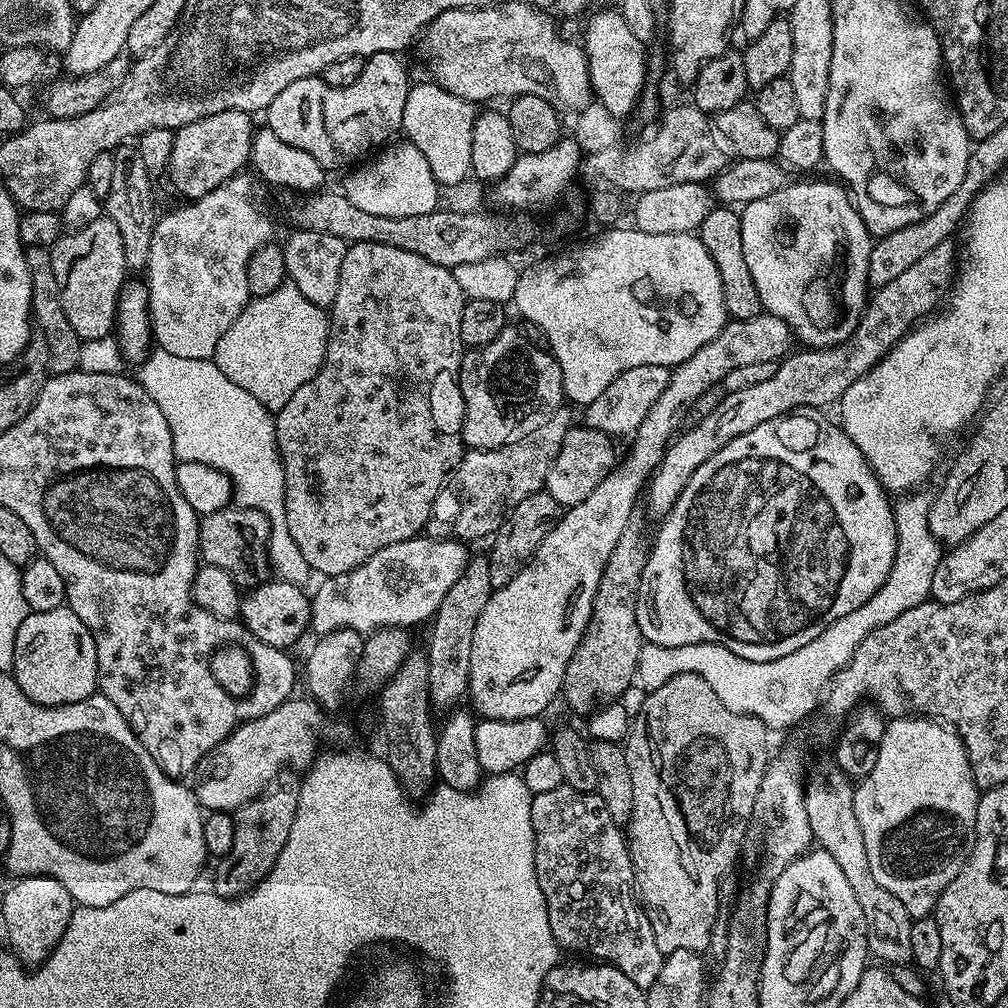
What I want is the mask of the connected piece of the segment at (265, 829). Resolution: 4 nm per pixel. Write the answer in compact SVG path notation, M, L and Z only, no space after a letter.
M281 774L250 802L236 809L234 813L234 846L224 856L219 857L216 877L211 887L220 896L235 898L249 892L260 880L270 874L278 854L282 854L282 846L286 846L286 838L290 838L290 826L294 826L294 818L298 810L300 797L300 780L297 777Z

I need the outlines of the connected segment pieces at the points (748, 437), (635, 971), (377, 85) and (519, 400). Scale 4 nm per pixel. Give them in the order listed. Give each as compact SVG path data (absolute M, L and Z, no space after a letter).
M789 414L762 422L749 433L734 438L694 471L694 476L686 483L673 508L663 517L664 526L656 541L653 544L651 541L644 573L640 576L636 613L640 635L647 643L667 648L686 646L693 643L694 638L707 637L704 635L708 632L708 624L713 624L720 632L710 636L711 643L726 646L726 650L738 654L738 658L746 658L750 662L770 662L774 658L786 658L786 654L794 654L794 650L806 646L806 642L814 642L814 638L818 638L818 634L822 634L826 626L838 622L838 618L846 618L850 610L858 610L858 606L867 602L886 582L892 563L896 560L893 501L872 472L862 450L854 446L843 427L804 415L812 414Z
M559 786L554 790L549 790L546 794L538 794L532 797L530 818L532 819L532 829L534 830L534 870L538 878L538 886L542 890L542 898L546 898L550 930L552 931L552 937L556 939L557 945L563 951L565 948L568 952L585 952L588 955L585 957L591 958L593 961L610 964L612 967L622 970L622 974L626 974L626 978L630 978L630 982L634 982L634 986L651 990L660 980L662 962L666 954L662 950L658 950L658 942L654 938L654 930L650 926L648 915L644 913L644 909L638 899L636 875L632 869L632 859L628 853L628 841L625 833L616 824L614 818L610 816L610 812L603 804L602 798L596 792L579 793L578 790L570 787Z
M379 52L367 57L362 78L345 88L330 86L319 75L290 82L278 98L270 102L266 127L274 130L282 142L306 150L306 154L311 154L314 162L326 170L355 165L359 156L367 157L371 148L387 145L393 139L391 136L401 131L410 81L400 59L395 52Z
M505 326L493 341L479 349L480 357L472 368L472 373L461 375L460 393L464 395L464 423L462 425L462 440L469 449L473 448L500 448L517 435L520 423L531 412L543 413L561 407L565 403L564 383L562 370L558 362L552 357L551 351L531 344L524 337L519 327Z

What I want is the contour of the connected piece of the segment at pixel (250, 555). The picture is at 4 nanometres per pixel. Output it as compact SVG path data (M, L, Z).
M229 506L201 519L200 560L205 564L222 566L222 570L232 575L237 586L251 590L269 579L269 538L270 522L266 514L253 508Z

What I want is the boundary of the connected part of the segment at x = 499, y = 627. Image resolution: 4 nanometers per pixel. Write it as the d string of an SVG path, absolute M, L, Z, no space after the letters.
M573 508L567 509L570 513L570 518L565 518L561 515L559 519L553 523L552 528L546 534L546 538L538 546L538 550L533 554L532 561L528 563L526 567L522 569L510 582L506 582L506 586L495 589L492 595L489 596L486 602L486 610L482 610L482 614L478 618L478 622L474 626L474 642L470 646L470 678L468 679L467 695L472 696L472 704L476 707L475 715L477 717L486 720L520 720L530 719L532 717L539 717L544 714L544 711L552 704L552 699L561 695L564 687L564 675L566 674L566 666L570 662L570 658L574 658L574 650L578 650L578 646L582 642L584 637L584 631L586 626L590 622L590 614L592 613L592 607L594 606L594 594L598 594L598 582L602 582L602 570L606 566L608 561L606 558L606 552L604 554L598 554L598 548L604 546L604 550L608 550L610 546L614 546L612 542L614 540L606 540L602 542L600 546L594 546L592 542L586 542L586 540L574 540L576 536L576 524L574 522L574 516L584 510L579 508L573 510Z

